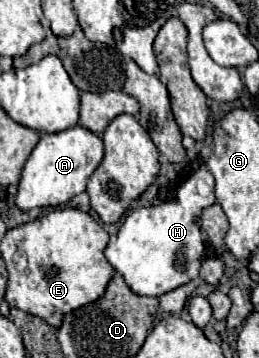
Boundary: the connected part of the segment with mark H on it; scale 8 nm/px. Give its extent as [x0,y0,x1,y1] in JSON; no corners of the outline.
[105,167,217,297]

